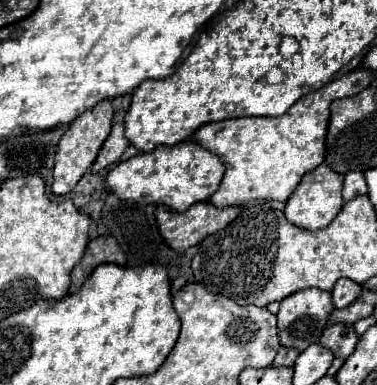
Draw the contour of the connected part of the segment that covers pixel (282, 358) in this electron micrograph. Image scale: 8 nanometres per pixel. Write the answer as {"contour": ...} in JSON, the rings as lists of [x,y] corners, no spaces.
{"contour":[[[281,346],[279,352],[277,352],[277,356],[275,356],[275,360],[273,360],[273,366],[293,366],[293,362],[295,362],[297,356],[299,356],[299,352],[295,348]]]}

